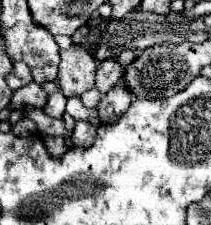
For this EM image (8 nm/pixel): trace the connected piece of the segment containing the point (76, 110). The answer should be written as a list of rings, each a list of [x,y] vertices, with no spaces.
[[[70,96],[70,98],[66,98],[68,102],[66,102],[66,112],[70,114],[70,116],[74,116],[76,120],[82,120],[82,122],[90,122],[90,124],[100,124],[100,120],[98,120],[98,112],[96,110],[90,110],[90,108],[86,108],[84,104],[82,104],[82,100],[80,100],[80,96]]]

